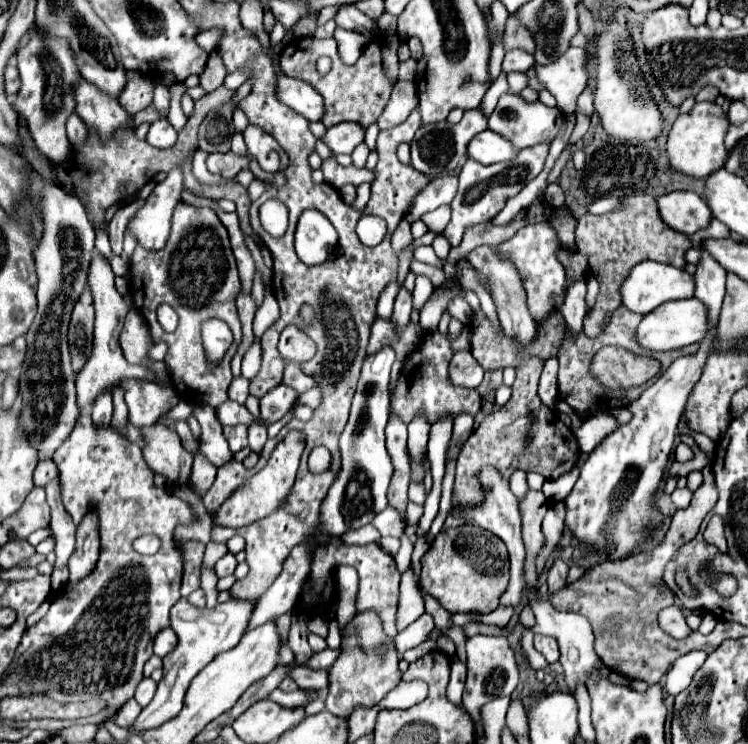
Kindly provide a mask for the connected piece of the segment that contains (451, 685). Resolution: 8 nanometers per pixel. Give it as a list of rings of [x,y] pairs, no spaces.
[[[455,659],[451,663],[451,674],[450,680],[447,686],[447,697],[448,699],[463,708],[462,695],[464,692],[465,681],[466,681],[466,665]]]

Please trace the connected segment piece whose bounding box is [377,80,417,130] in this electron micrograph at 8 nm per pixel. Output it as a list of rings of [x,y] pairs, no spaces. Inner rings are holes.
[[[399,80],[399,82],[393,86],[391,100],[389,100],[387,108],[383,110],[383,114],[379,116],[377,124],[379,124],[381,130],[383,130],[383,128],[395,128],[395,126],[399,126],[415,108],[417,108],[415,82]]]

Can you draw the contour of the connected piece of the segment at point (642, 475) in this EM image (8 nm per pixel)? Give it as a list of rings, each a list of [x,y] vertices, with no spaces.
[[[711,220],[709,228],[703,232],[695,232],[691,236],[693,248],[701,250],[701,262],[697,264],[695,274],[695,298],[707,306],[709,332],[699,342],[699,350],[695,354],[687,354],[677,358],[665,374],[657,378],[653,386],[649,386],[639,400],[631,402],[627,408],[633,412],[633,420],[603,438],[603,442],[589,454],[587,462],[581,466],[581,476],[575,482],[573,490],[565,498],[567,508],[567,528],[583,542],[587,542],[593,550],[607,554],[609,560],[619,560],[629,552],[639,550],[645,534],[659,526],[659,514],[653,510],[653,494],[659,490],[665,468],[669,460],[669,452],[673,448],[673,440],[677,434],[679,418],[685,410],[687,398],[693,386],[699,382],[703,366],[707,358],[713,354],[711,350],[717,338],[717,322],[719,310],[725,296],[725,268],[711,260],[709,252],[703,252],[701,240],[705,238],[727,238],[731,232],[719,220]]]

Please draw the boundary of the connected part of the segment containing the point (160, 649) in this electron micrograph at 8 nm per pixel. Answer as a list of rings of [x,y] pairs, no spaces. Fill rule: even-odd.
[[[165,628],[165,630],[161,630],[161,632],[155,636],[153,650],[155,650],[155,654],[157,654],[159,658],[163,658],[163,656],[167,656],[167,654],[175,648],[175,644],[177,644],[175,632],[173,632],[171,628]]]

